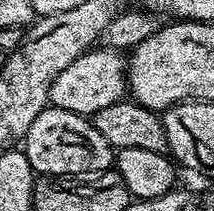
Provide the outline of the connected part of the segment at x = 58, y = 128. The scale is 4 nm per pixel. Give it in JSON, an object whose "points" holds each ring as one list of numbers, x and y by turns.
{"points":[[46,106,35,120,31,120,31,128,27,128,23,139,23,149,37,176,68,178,101,174,115,162,113,146,103,140,99,128,95,128,86,115,67,112,67,108,58,106]]}

